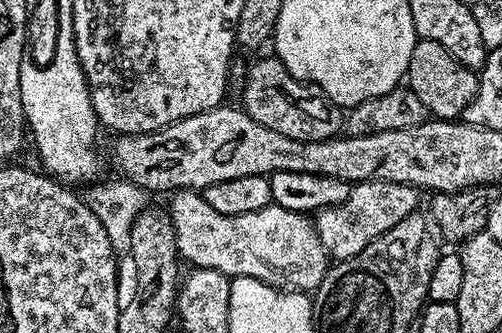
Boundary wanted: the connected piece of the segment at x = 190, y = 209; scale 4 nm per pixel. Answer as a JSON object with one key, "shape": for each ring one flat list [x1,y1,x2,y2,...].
{"shape":[[195,190,176,191,170,200,169,215,175,231,175,245,180,257,186,263,188,260,188,265,217,270,232,278,237,276,257,278,261,282,271,284,274,288,308,294,314,293,319,283,323,281,324,274,327,273,329,267,327,251,325,246,321,246,321,238,317,234,312,219,304,213,285,210,273,202,256,212,226,216,217,214,217,210,213,210,213,206,209,206,209,202,205,202,202,194]]}

